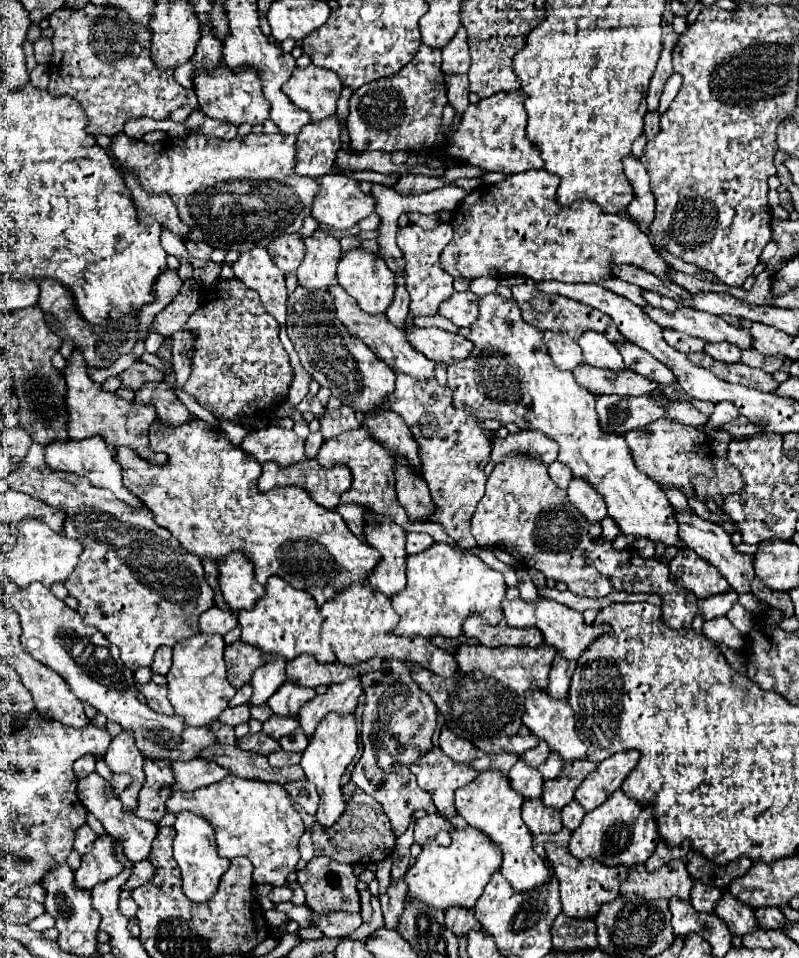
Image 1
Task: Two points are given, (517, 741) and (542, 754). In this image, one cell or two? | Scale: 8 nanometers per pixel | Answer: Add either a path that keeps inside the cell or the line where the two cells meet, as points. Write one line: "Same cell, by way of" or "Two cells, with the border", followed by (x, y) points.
Two cells, with the border (519, 757), (525, 751), (536, 748), (536, 746), (538, 746), (539, 744), (539, 741)

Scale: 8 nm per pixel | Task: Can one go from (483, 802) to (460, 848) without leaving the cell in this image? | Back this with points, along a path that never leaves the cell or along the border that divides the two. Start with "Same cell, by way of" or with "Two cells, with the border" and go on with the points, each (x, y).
Two cells, with the border (469, 825), (471, 827), (474, 827), (475, 831), (480, 831), (483, 835), (486, 835), (487, 839), (490, 839), (491, 843), (494, 844)

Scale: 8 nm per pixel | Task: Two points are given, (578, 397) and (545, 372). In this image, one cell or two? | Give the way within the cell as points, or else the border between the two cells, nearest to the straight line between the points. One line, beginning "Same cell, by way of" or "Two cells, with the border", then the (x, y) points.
Same cell, by way of (559, 391)

